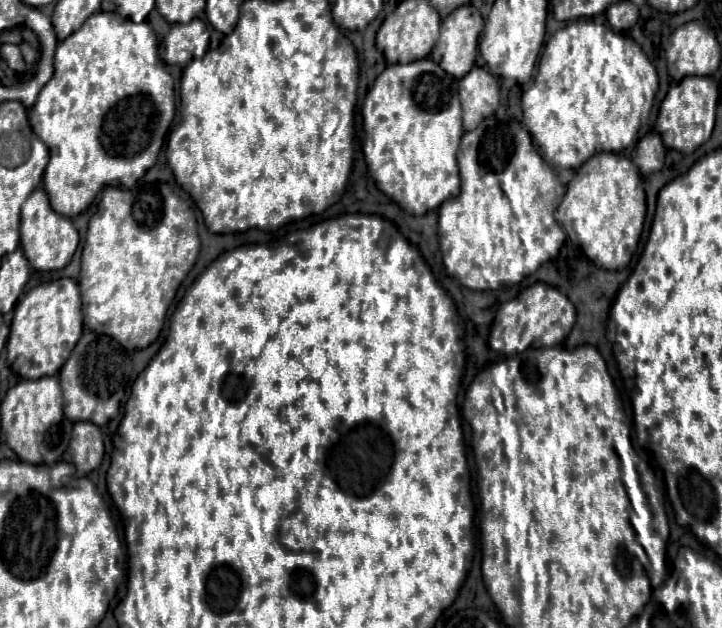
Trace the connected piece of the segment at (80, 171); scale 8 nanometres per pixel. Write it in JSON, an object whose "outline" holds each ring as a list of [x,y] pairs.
{"outline":[[[94,13],[56,49],[54,77],[42,87],[28,117],[32,131],[50,149],[44,189],[56,213],[74,217],[108,185],[130,189],[154,163],[168,139],[174,113],[174,81],[158,57],[156,33],[147,21],[134,23],[118,13]]]}

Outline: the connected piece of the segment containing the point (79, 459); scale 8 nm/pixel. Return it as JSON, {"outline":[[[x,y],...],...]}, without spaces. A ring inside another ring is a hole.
{"outline":[[[90,421],[74,423],[70,449],[72,463],[76,465],[76,475],[86,477],[90,471],[100,467],[104,457],[104,443],[100,429]]]}

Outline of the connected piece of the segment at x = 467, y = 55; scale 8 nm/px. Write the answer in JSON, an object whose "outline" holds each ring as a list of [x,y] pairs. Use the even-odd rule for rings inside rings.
{"outline":[[[464,5],[440,23],[440,39],[434,45],[430,59],[452,77],[464,77],[472,67],[478,51],[478,35],[484,19],[476,7]]]}

